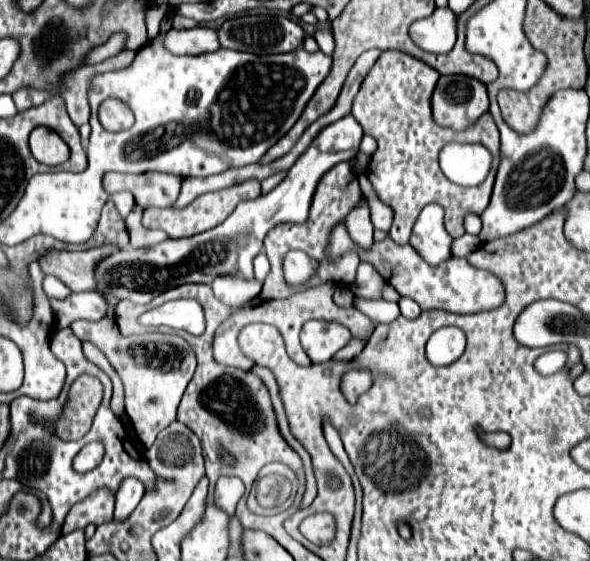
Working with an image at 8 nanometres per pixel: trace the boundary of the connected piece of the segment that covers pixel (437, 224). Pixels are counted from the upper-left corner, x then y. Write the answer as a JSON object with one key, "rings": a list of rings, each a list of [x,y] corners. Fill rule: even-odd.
{"rings":[[[428,204],[420,212],[420,222],[414,224],[410,244],[424,256],[426,262],[440,264],[452,256],[454,238],[444,228],[442,208],[438,204]]]}

